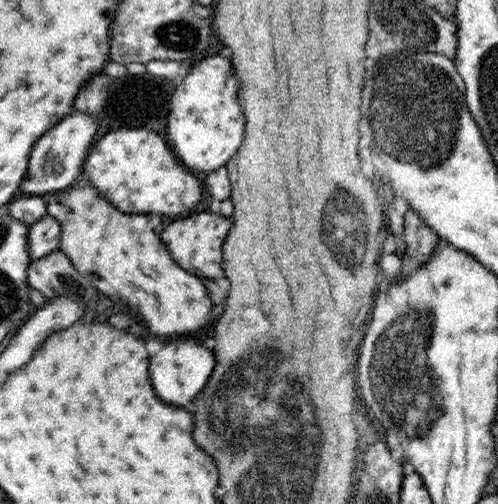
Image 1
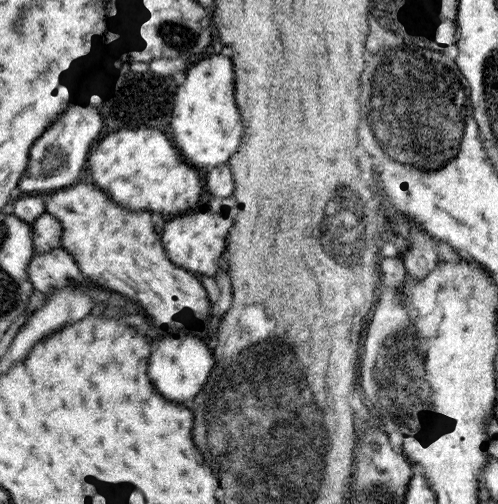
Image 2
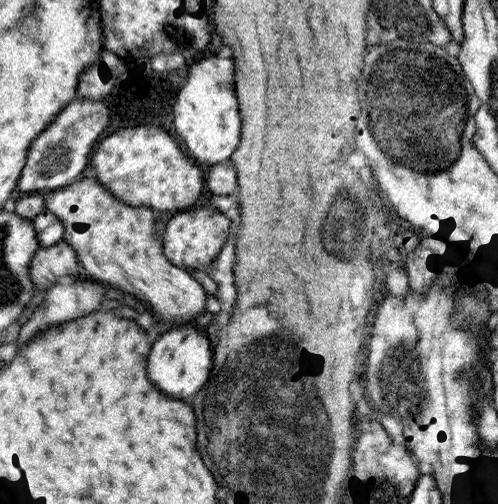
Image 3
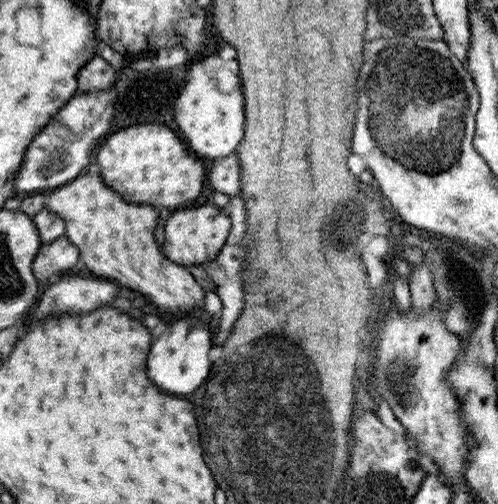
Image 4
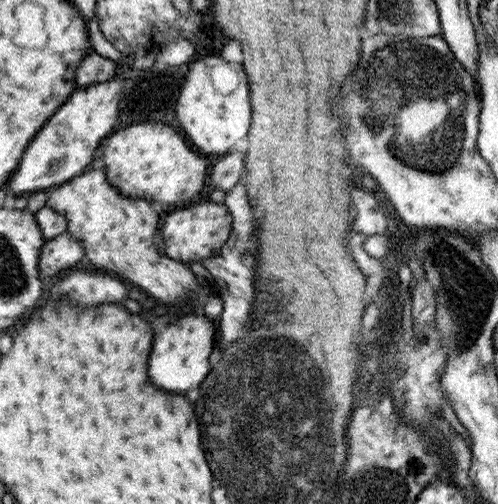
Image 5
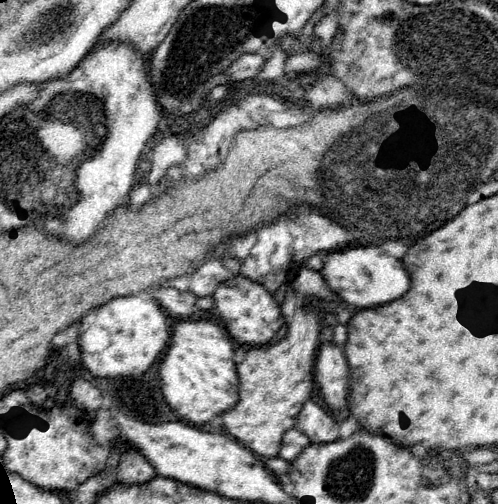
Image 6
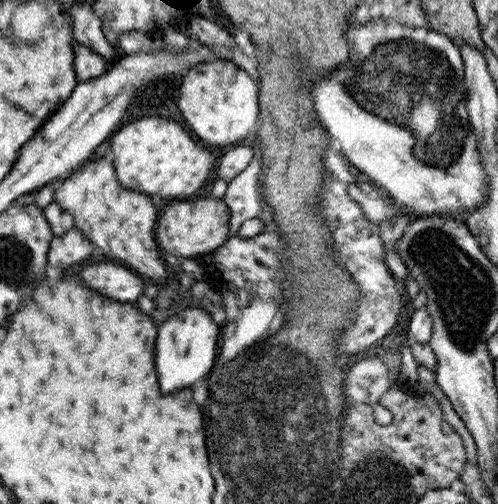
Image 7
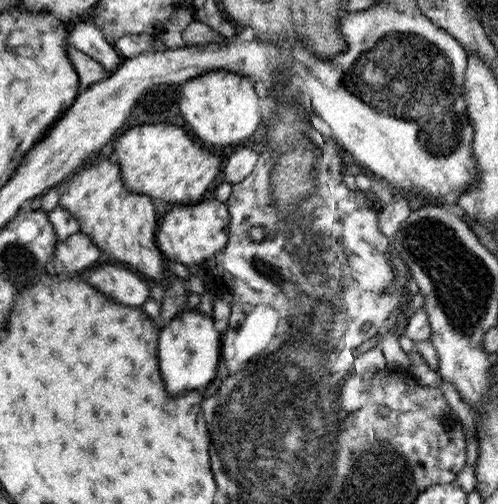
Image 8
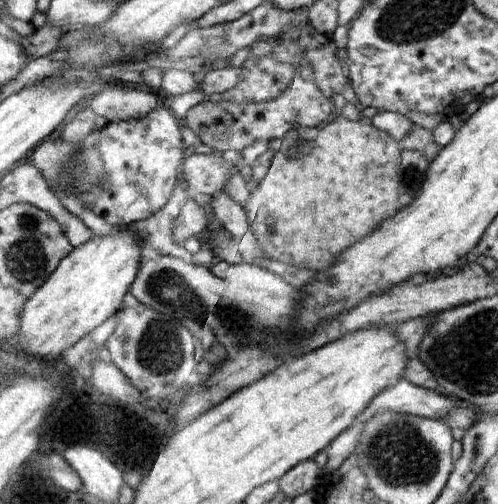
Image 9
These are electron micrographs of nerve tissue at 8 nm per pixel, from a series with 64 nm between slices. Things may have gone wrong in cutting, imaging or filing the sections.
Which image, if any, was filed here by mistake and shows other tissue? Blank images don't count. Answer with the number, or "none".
9

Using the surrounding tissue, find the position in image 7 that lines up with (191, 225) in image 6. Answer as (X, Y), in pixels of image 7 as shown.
(295, 208)

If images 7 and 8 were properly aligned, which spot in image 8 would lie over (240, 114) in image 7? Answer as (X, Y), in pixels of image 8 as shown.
(241, 121)

